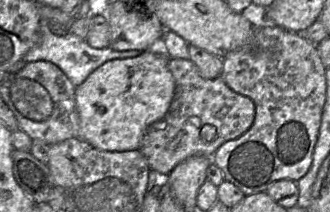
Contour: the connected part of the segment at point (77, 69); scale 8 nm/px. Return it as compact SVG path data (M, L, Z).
M47 19L40 20L40 39L39 42L32 47L24 56L24 62L33 61L49 61L57 65L70 79L74 86L78 86L98 67L106 61L112 59L125 59L136 57L145 50L127 50L117 51L110 47L107 48L93 48L85 39L68 33L64 36L58 36L51 32L49 28L50 21Z

